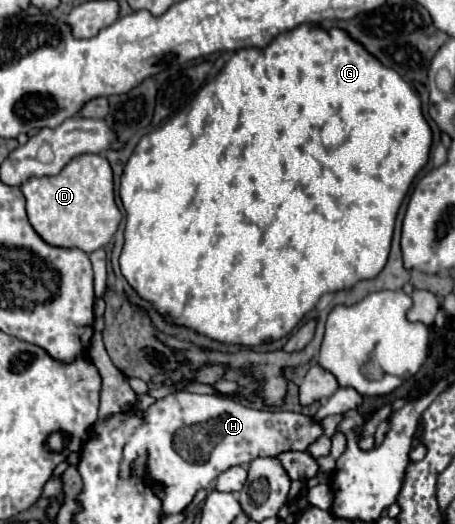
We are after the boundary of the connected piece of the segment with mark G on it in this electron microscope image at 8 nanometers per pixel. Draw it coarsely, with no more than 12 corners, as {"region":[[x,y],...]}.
{"region":[[236,51],[124,167],[120,271],[256,347],[374,279],[418,91]]}

